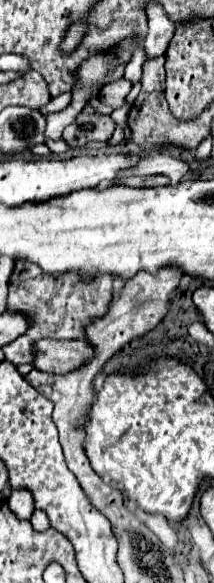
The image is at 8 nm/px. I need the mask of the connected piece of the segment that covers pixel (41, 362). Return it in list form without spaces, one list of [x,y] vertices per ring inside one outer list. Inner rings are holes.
[[[42,339],[34,345],[34,367],[44,373],[68,373],[92,359],[92,347],[84,339]]]

